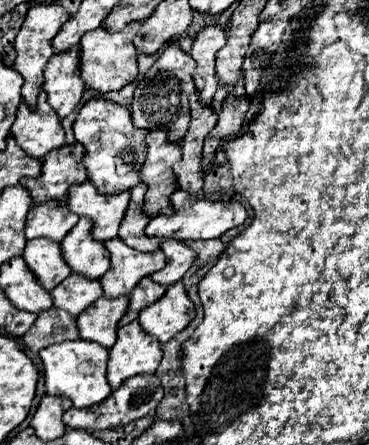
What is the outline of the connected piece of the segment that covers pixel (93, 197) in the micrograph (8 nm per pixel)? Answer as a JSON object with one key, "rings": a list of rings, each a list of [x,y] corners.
{"rings":[[[91,182],[75,184],[71,192],[67,192],[67,206],[77,216],[93,218],[93,238],[105,242],[117,236],[119,224],[129,206],[129,192],[121,192],[115,196],[99,194]]]}

